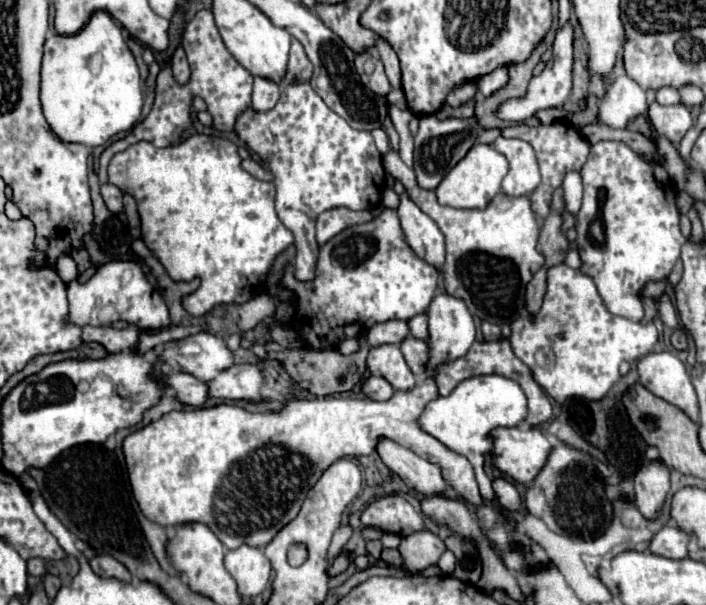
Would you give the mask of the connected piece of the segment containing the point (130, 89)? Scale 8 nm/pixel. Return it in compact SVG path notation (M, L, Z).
M94 12L90 22L74 36L50 36L44 44L44 60L42 60L42 110L44 116L64 142L80 142L90 148L104 144L118 132L132 130L142 112L142 86L140 86L140 70L130 52L122 28L106 14Z

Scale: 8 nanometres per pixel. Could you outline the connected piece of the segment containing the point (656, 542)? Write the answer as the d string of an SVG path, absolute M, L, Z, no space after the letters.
M666 524L652 540L650 540L650 552L656 556L680 560L688 556L688 534L678 530L672 524Z

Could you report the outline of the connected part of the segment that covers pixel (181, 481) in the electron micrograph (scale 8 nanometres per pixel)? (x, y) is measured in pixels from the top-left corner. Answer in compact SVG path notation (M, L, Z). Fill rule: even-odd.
M426 378L418 386L406 392L396 392L392 400L376 402L376 400L354 400L354 398L324 398L324 400L294 400L288 402L280 414L258 414L246 412L240 406L212 406L212 408L196 408L196 410L178 410L168 412L160 420L150 422L148 426L132 432L124 440L124 456L128 478L132 486L132 494L142 510L142 514L160 524L160 526L182 526L190 522L206 524L226 548L238 548L240 544L252 544L264 548L272 542L272 538L290 524L308 494L314 482L320 478L324 468L328 468L334 460L344 456L364 456L372 454L382 438L394 440L414 454L440 464L444 478L448 484L462 494L470 504L480 504L482 496L478 492L478 484L474 478L472 464L444 448L438 442L418 442L420 430L416 420L420 418L424 406L438 398L438 388L432 378ZM248 458L248 466L244 468L244 486L242 486L242 466Z

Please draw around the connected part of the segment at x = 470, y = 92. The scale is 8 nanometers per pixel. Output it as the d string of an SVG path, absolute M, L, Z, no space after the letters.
M464 82L464 84L456 86L456 88L446 96L446 102L448 102L450 106L460 106L460 104L464 104L466 100L474 98L476 94L478 94L476 86L474 86L472 82Z

